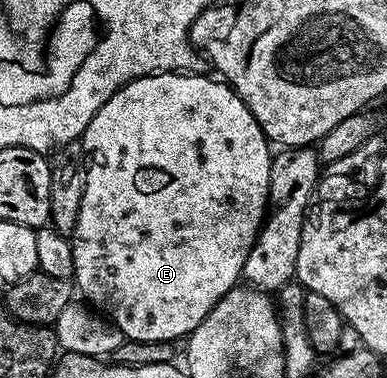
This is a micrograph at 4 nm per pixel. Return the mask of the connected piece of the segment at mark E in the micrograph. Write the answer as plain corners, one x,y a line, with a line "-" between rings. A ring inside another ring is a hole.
172,71
138,77
121,87
93,115
89,127
83,132
81,144
85,154
87,174
85,195
81,195
81,215
77,215
77,227
73,234
74,284
92,301
100,314
106,315
119,328
128,341
170,341
186,338
203,322
205,315
230,289
240,284
245,259
253,247
259,227
267,212
269,179
271,178
272,146
255,116
235,90
222,79
202,77
199,71

